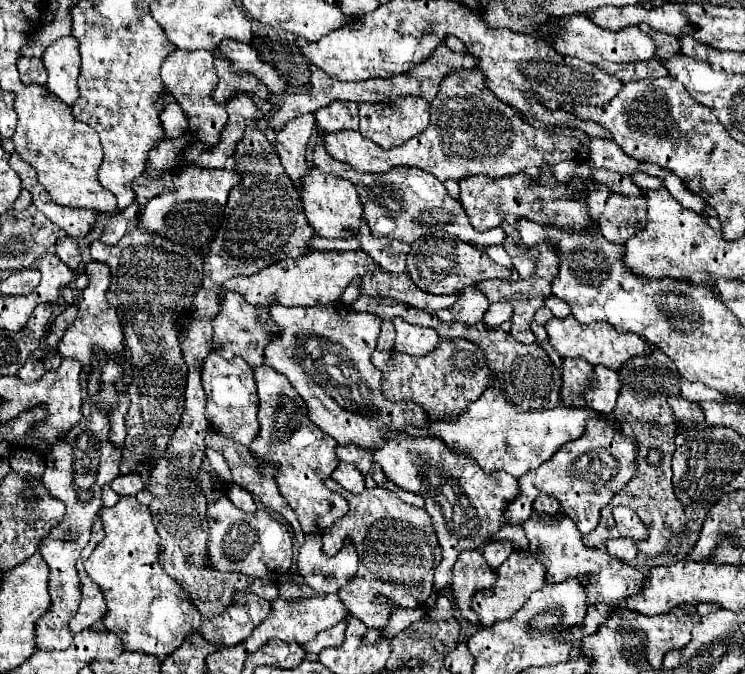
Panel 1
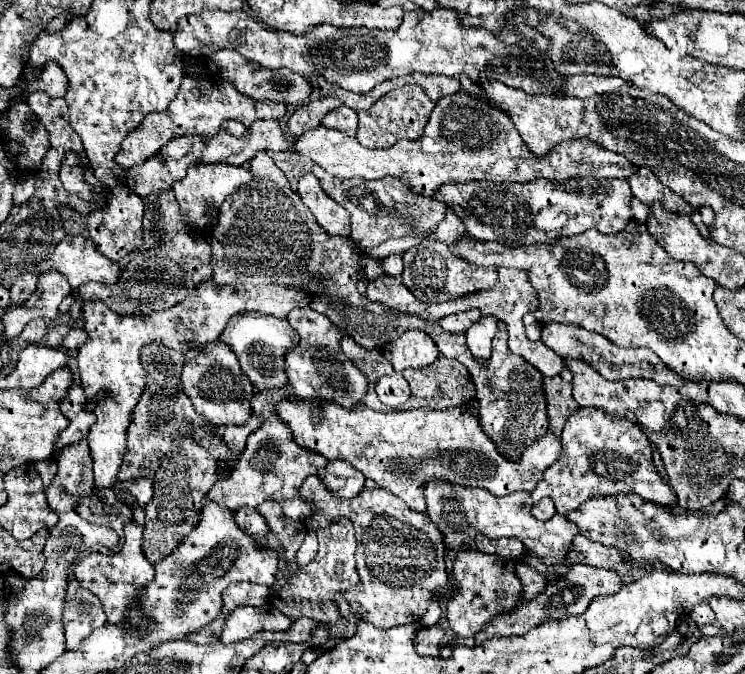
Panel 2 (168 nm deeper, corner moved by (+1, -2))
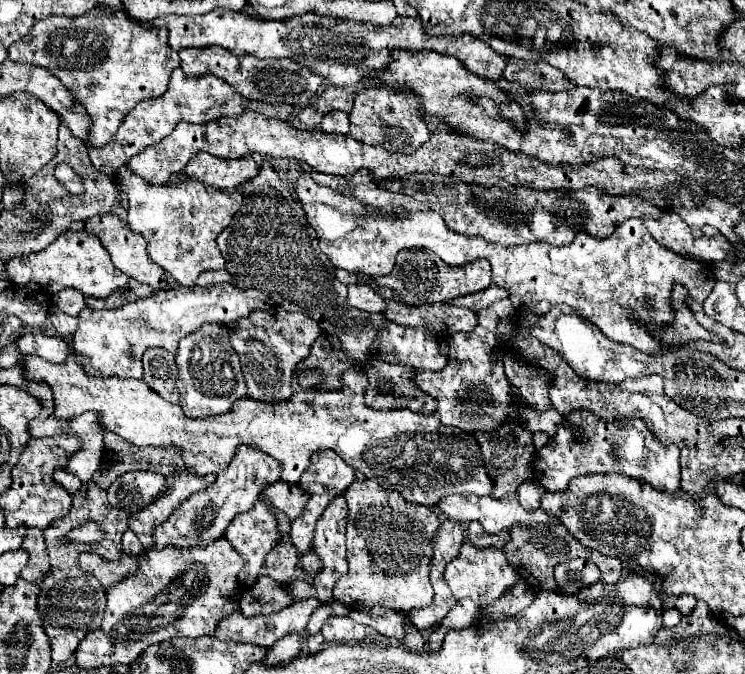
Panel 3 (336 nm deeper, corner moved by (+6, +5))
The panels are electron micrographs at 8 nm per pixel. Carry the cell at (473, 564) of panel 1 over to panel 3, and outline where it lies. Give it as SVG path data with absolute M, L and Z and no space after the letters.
M465 540L460 549L460 555L448 563L448 567L444 571L444 579L450 585L456 601L472 599L474 603L484 607L496 599L502 599L504 595L508 595L518 585L520 575L508 563L504 551L500 551L500 549L476 549L469 541Z

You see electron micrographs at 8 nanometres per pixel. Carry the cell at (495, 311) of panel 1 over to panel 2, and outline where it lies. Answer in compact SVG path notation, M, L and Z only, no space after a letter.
M491 316L479 318L467 332L467 348L473 354L473 358L485 362L491 358L491 340L497 332L497 320Z

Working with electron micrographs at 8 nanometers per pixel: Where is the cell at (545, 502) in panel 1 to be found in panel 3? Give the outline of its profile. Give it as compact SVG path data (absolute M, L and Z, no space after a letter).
M524 481L520 487L518 487L518 499L520 499L520 505L526 509L526 511L534 511L534 509L540 509L540 499L544 495L544 487L540 487L540 483L536 481Z

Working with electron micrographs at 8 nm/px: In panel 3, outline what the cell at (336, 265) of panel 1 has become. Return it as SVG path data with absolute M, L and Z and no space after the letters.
M232 283L158 291L152 297L138 299L112 311L84 307L78 315L72 353L90 377L142 379L142 353L148 347L164 347L166 351L176 353L178 341L198 331L204 323L232 323L238 317L248 317L252 311L264 307L270 307L270 297L266 293L258 289L240 289Z

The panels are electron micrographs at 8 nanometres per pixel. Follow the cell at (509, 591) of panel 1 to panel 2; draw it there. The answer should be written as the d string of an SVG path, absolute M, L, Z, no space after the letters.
M519 562L517 564L517 576L523 584L523 596L525 600L531 600L535 594L539 594L545 586L547 586L547 578L543 574L539 574L537 570L533 570L529 564L525 562Z

